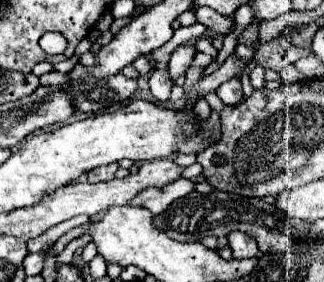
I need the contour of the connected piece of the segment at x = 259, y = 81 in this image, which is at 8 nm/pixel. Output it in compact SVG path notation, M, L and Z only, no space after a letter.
M257 65L257 67L251 69L249 79L251 79L253 89L257 89L257 91L259 91L259 89L265 89L265 69L263 69L261 65Z

